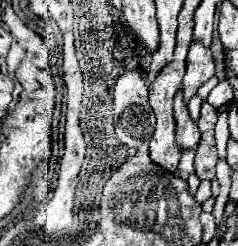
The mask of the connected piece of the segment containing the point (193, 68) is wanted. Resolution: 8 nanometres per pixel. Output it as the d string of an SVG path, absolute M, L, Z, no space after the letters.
M193 42L187 54L187 72L183 78L185 102L189 102L197 94L199 86L203 86L203 82L207 82L213 74L215 74L215 64L211 50L199 42Z

